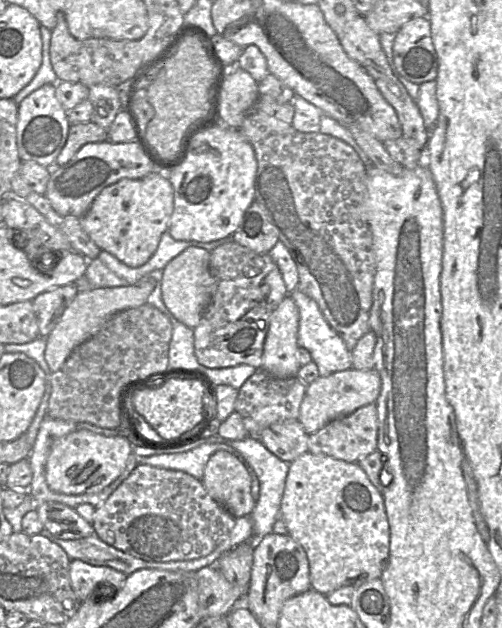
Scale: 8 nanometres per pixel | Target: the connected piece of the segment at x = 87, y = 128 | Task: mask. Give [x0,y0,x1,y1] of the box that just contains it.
[55,121,108,165]

